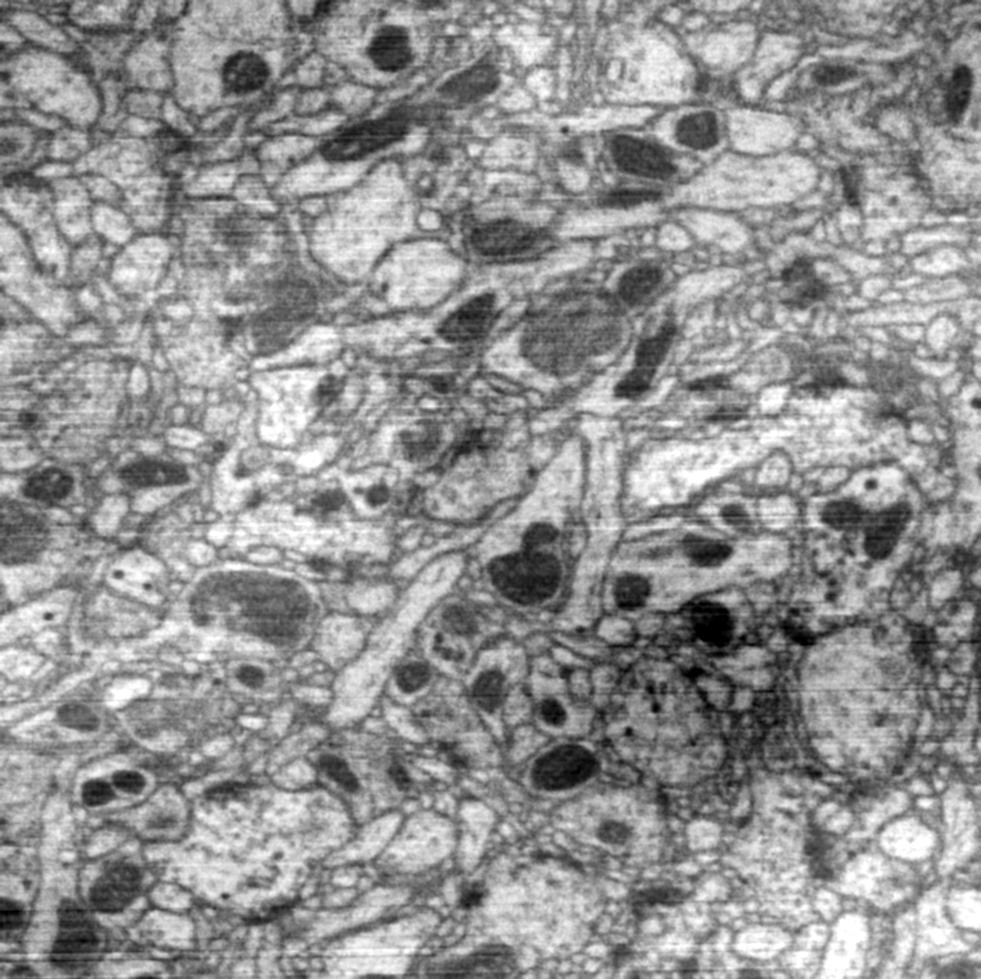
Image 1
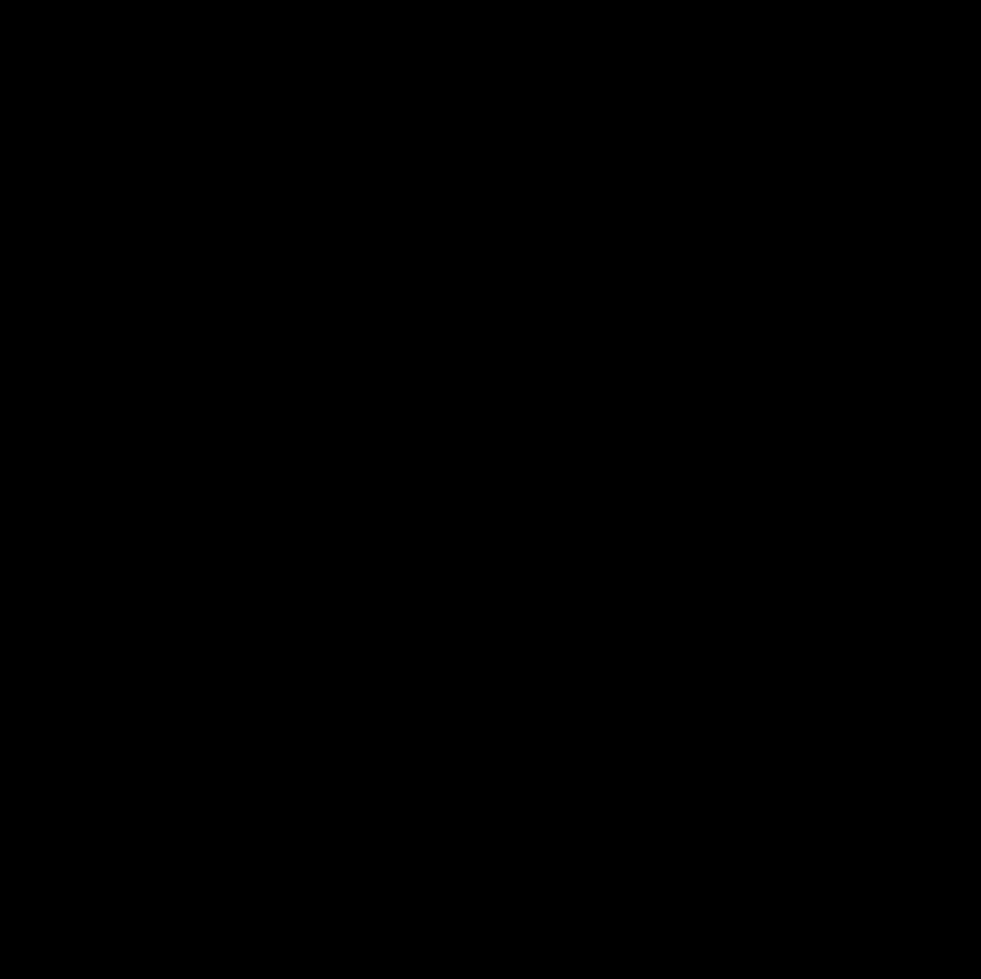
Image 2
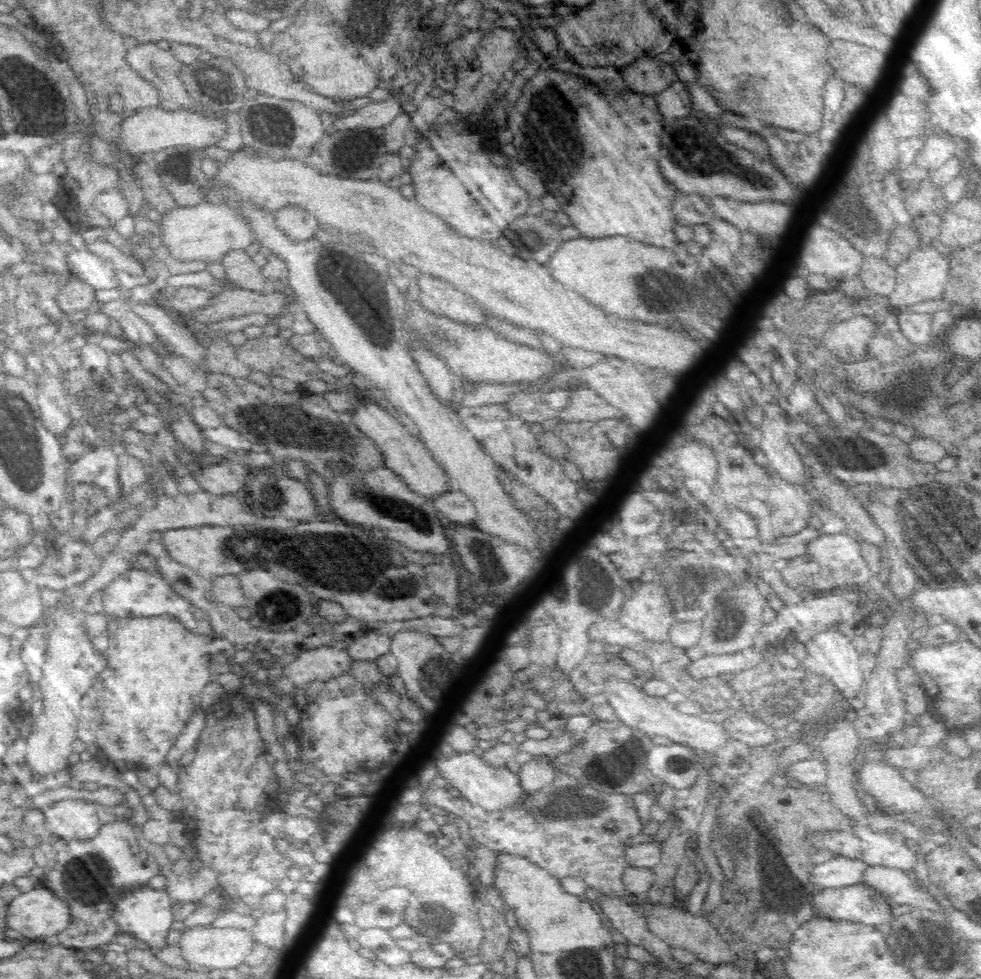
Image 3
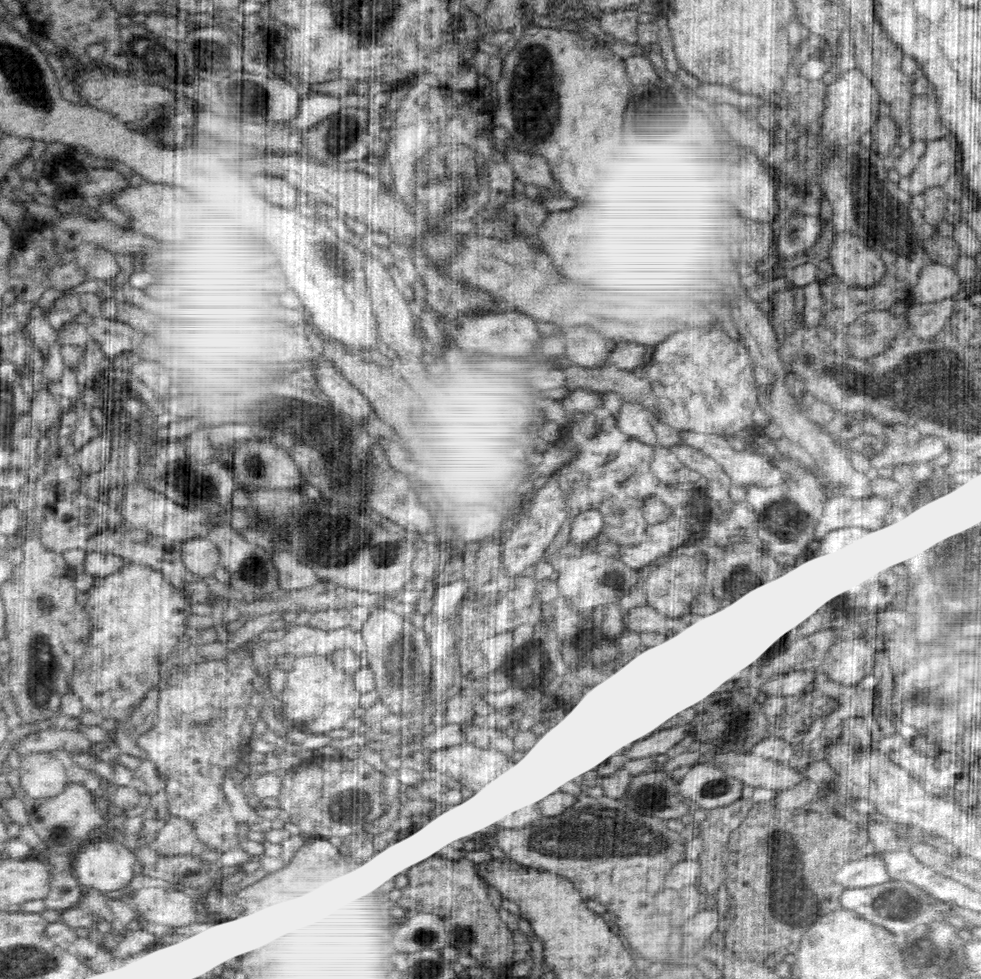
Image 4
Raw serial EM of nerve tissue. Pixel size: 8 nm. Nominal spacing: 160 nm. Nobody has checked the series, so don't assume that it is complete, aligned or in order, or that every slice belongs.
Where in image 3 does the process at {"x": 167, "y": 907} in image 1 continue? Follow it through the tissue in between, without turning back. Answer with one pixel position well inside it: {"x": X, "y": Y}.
{"x": 840, "y": 873}

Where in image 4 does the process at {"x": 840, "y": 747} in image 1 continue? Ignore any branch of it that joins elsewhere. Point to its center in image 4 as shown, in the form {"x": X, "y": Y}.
{"x": 135, "y": 615}

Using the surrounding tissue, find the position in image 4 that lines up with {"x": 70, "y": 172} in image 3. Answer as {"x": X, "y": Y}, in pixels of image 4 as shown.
{"x": 55, "y": 149}

